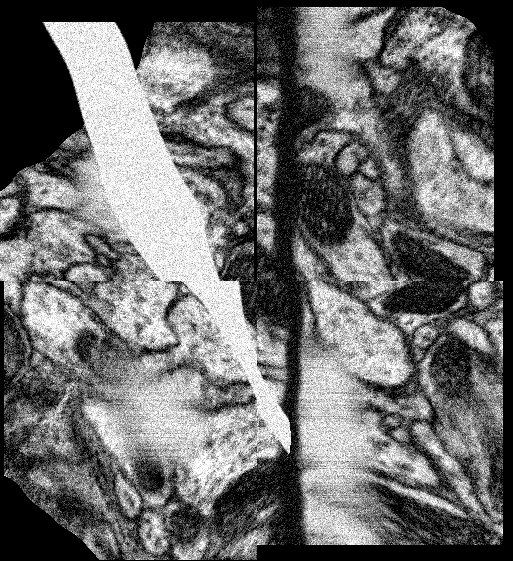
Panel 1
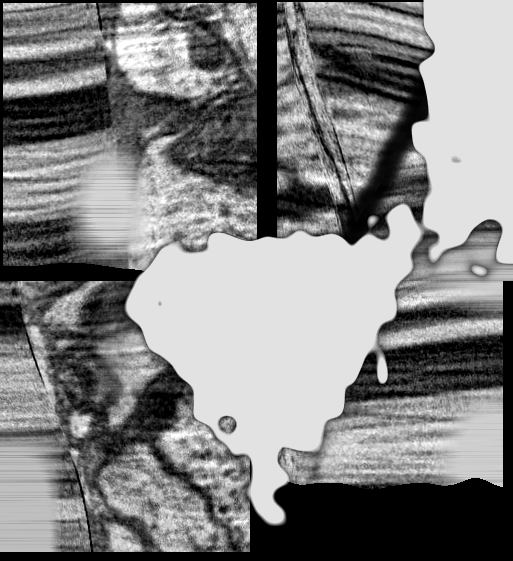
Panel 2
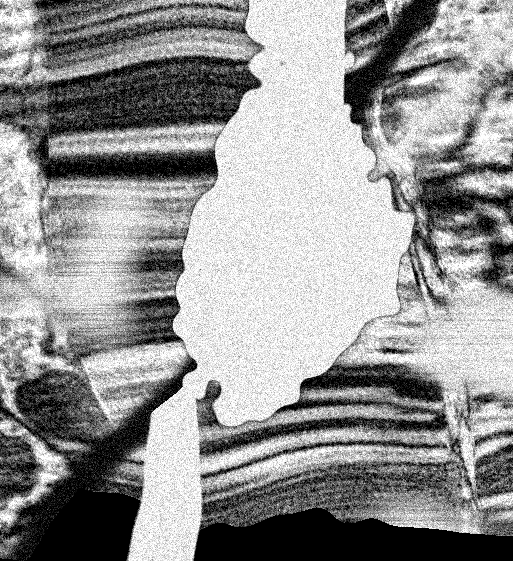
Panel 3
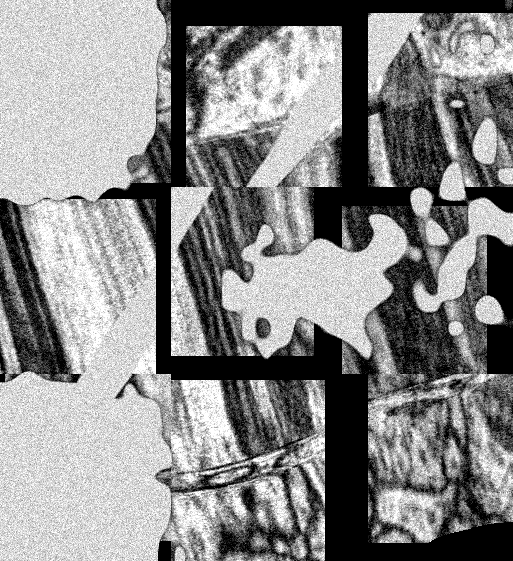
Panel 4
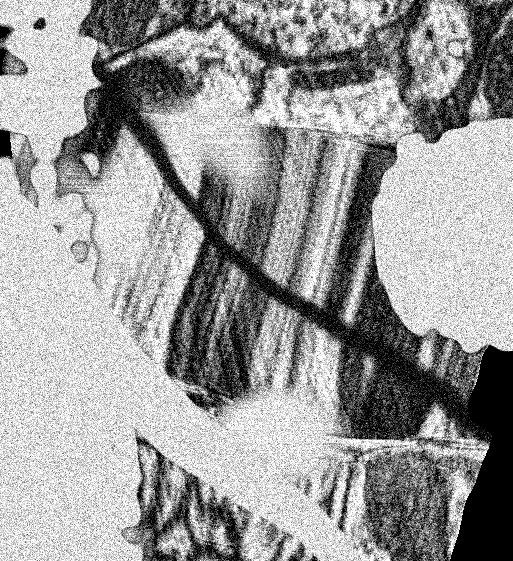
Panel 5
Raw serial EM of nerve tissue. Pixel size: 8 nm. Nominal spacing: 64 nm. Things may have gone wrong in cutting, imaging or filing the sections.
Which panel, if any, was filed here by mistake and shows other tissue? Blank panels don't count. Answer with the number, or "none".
1

